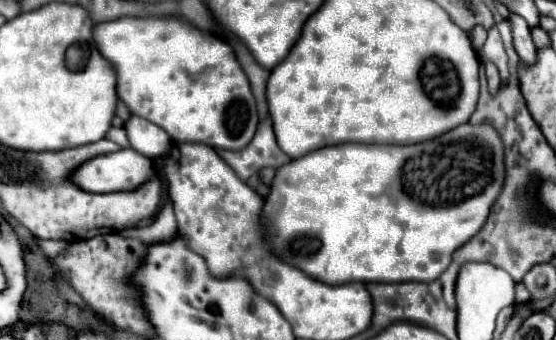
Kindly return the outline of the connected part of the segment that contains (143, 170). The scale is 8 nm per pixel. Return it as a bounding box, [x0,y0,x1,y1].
[69,149,153,193]

